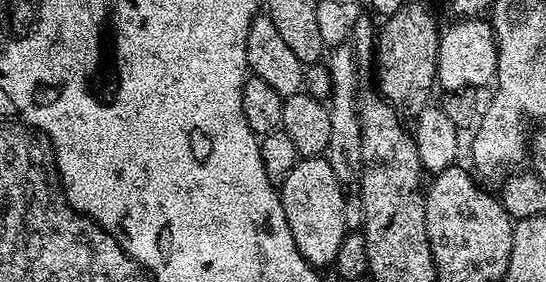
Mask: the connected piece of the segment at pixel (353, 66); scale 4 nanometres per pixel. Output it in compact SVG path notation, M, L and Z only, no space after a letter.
M344 42L336 49L329 51L326 56L326 65L332 83L332 93L328 104L330 114L330 142L328 149L323 154L323 159L328 161L328 165L338 178L341 186L355 185L360 178L362 167L362 134L360 133L360 118L356 115L356 105L358 103L358 89L361 87L356 54L352 50L351 43Z

